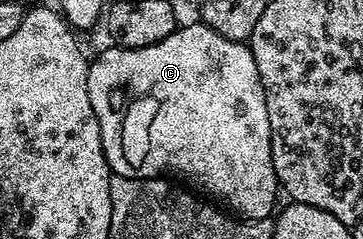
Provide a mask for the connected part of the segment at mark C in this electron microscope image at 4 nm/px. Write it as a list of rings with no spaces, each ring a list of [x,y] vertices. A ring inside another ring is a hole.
[[[202,22],[187,24],[184,28],[182,25],[176,27],[175,32],[169,34],[169,38],[161,38],[161,42],[153,46],[140,48],[107,46],[107,49],[96,60],[90,61],[87,70],[87,85],[89,86],[89,102],[93,106],[93,114],[101,130],[103,153],[114,175],[138,180],[154,180],[166,177],[168,175],[166,172],[176,172],[179,176],[187,176],[189,183],[196,184],[196,186],[191,186],[198,189],[204,197],[210,198],[216,205],[222,206],[228,213],[234,214],[244,222],[268,219],[276,211],[275,199],[281,196],[281,189],[277,174],[273,170],[269,110],[265,106],[265,90],[261,86],[261,74],[257,74],[257,62],[246,43],[225,38],[217,34],[217,30],[213,30]]]

